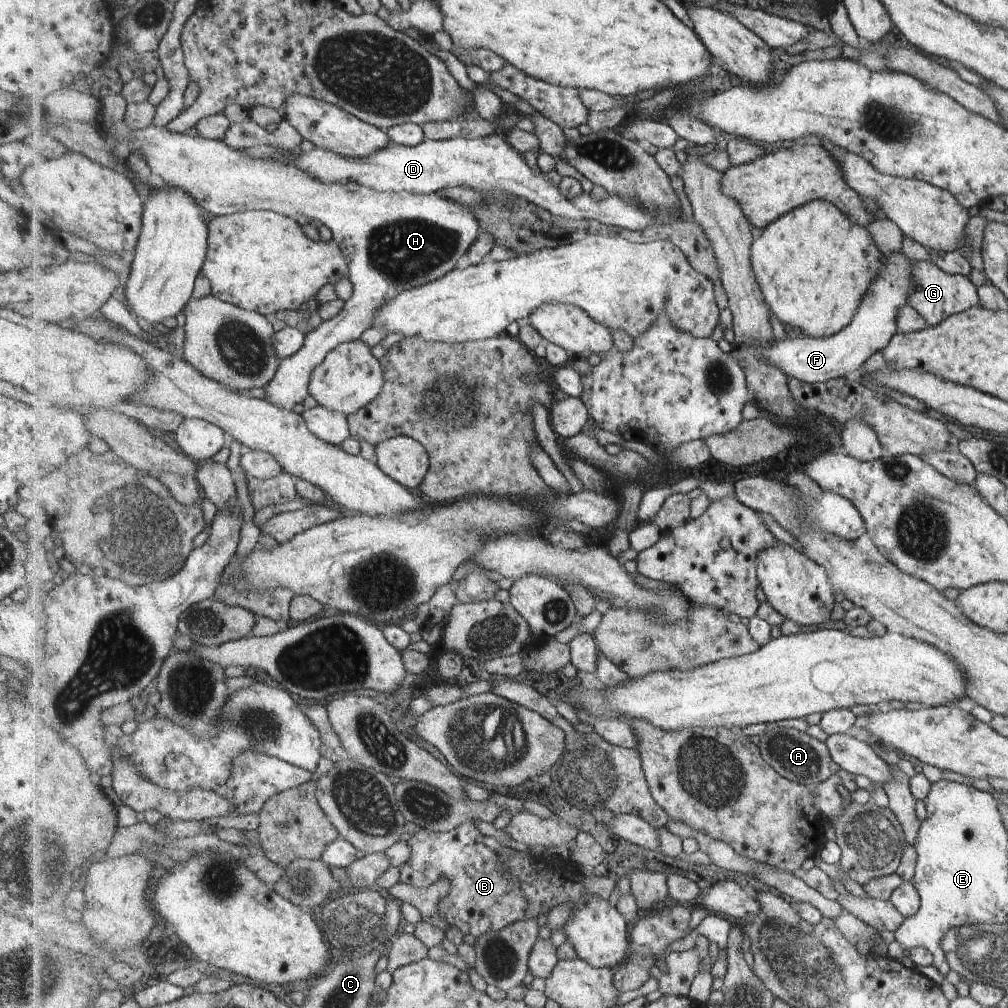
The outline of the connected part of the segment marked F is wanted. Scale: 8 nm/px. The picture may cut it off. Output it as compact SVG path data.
M901 252L884 258L883 262L873 286L847 328L824 339L809 336L805 338L786 336L775 339L773 343L762 348L762 358L770 365L782 369L789 378L806 383L824 383L863 368L875 351L885 348L897 332L896 314L899 308L906 306L907 298L913 290L912 264Z

